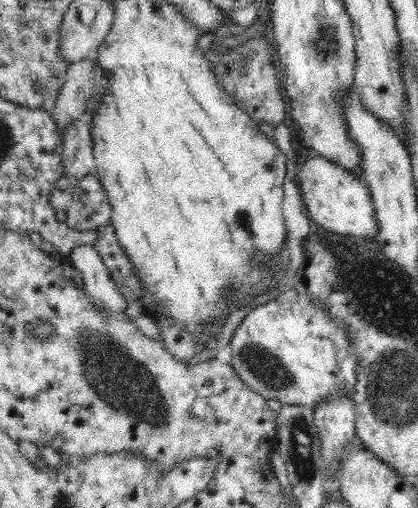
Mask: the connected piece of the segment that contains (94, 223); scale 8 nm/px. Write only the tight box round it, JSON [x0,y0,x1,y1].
[66,175,112,231]

